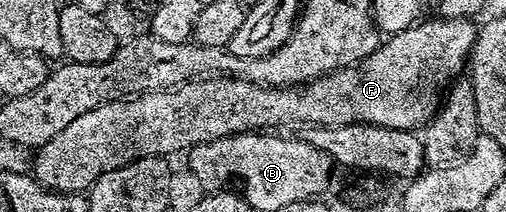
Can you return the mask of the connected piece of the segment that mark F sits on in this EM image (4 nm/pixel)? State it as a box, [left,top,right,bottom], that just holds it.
[33,16,477,194]

